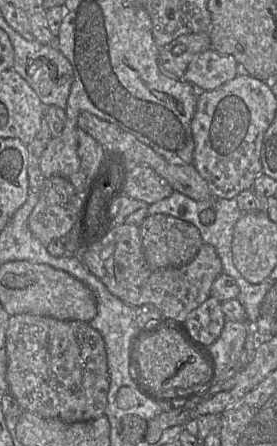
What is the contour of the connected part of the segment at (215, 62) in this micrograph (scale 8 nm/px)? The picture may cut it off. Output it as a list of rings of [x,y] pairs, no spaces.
[[[210,48],[194,58],[189,64],[183,80],[194,85],[198,91],[211,91],[232,80],[240,73],[240,64],[232,55],[222,55]]]

